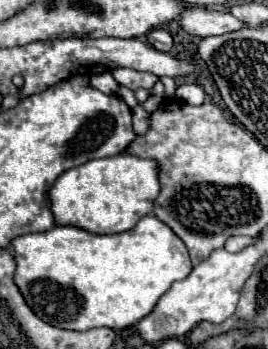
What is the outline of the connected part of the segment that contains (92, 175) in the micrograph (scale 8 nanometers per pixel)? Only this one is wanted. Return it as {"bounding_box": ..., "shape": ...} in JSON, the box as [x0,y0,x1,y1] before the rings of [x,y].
{"bounding_box":[50,153,160,235],"shape":[[[120,153],[114,157],[104,157],[104,159],[92,159],[84,165],[64,171],[50,189],[52,213],[56,217],[56,223],[58,225],[76,225],[90,233],[100,233],[100,235],[130,231],[144,215],[152,213],[152,209],[154,209],[154,199],[160,193],[158,171],[160,171],[160,165],[156,159],[140,159],[130,153]]]}

